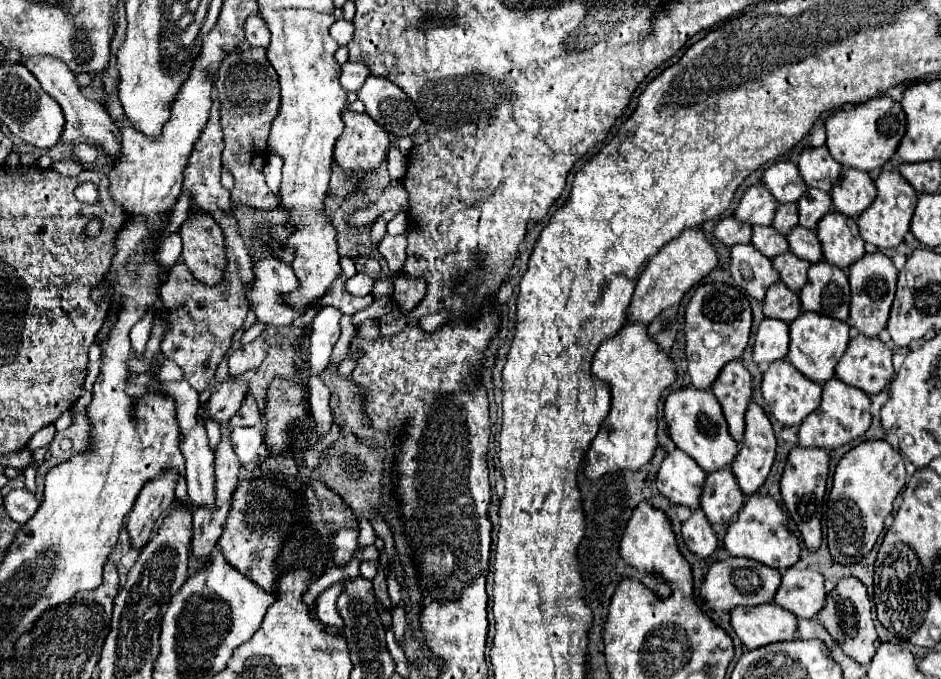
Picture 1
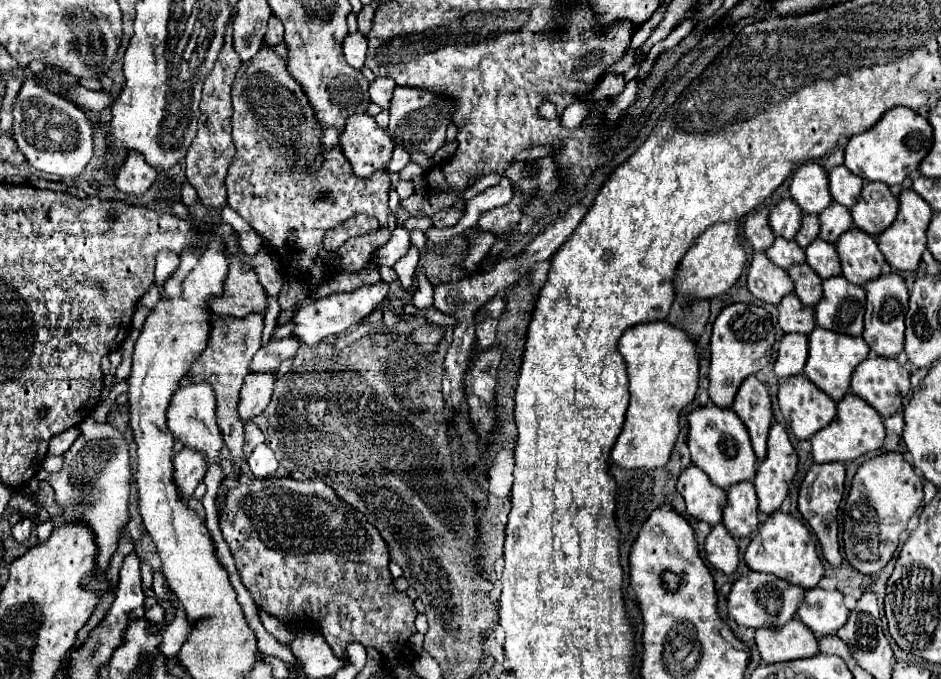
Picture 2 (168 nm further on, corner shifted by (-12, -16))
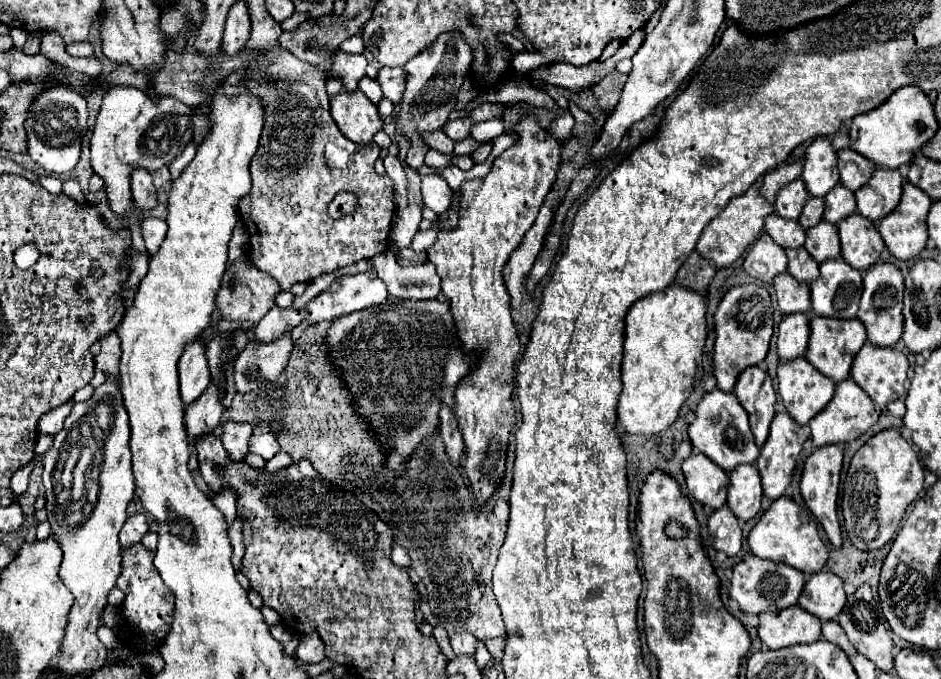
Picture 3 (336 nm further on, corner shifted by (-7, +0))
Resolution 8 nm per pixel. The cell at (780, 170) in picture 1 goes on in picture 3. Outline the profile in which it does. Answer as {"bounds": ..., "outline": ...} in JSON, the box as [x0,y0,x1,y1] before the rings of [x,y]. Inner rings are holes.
{"bounds":[801,138,839,196],"outline":[[[817,138],[807,148],[801,178],[805,180],[811,196],[825,196],[839,184],[837,150],[833,148],[831,138]]]}

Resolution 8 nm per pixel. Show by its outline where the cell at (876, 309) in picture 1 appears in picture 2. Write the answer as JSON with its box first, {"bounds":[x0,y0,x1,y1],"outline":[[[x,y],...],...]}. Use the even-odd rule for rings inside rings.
{"bounds":[862,272,908,358],"outline":[[[890,272],[874,278],[864,288],[868,302],[866,302],[862,338],[866,340],[866,344],[874,354],[896,358],[904,346],[904,316],[908,312],[908,288],[904,284],[904,278],[898,272]]]}

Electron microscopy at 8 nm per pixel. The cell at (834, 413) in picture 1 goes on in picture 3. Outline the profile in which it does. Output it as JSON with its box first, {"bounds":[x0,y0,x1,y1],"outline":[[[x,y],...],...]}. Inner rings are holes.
{"bounds":[809,378,881,446],"outline":[[[847,378],[847,380],[837,384],[833,400],[809,422],[811,438],[815,440],[817,446],[851,442],[851,440],[859,438],[861,434],[865,434],[865,430],[869,430],[879,420],[879,414],[881,412],[875,408],[873,400],[851,378]]]}

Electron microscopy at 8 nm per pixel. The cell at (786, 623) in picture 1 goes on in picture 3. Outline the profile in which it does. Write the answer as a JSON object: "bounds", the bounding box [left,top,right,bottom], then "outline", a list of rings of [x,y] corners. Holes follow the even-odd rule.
{"bounds":[759,606,821,648],"outline":[[[791,606],[779,612],[759,614],[759,638],[767,648],[785,648],[793,644],[817,642],[821,638],[821,620]]]}

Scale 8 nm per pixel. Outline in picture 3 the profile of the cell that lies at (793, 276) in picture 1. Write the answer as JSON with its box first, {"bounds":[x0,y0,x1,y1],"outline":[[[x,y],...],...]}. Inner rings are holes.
{"bounds":[785,248,819,282],"outline":[[[795,248],[795,250],[785,250],[787,252],[787,260],[789,260],[789,268],[787,272],[799,280],[799,282],[813,282],[819,276],[819,264],[815,258],[809,256],[809,252],[805,248]]]}

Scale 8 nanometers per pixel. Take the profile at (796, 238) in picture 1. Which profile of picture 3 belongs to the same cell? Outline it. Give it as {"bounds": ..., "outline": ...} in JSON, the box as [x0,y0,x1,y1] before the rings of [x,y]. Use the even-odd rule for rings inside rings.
{"bounds":[805,220,841,264],"outline":[[[825,220],[819,222],[811,230],[807,230],[805,248],[819,264],[829,258],[837,258],[841,254],[839,228],[831,222],[825,222]]]}

